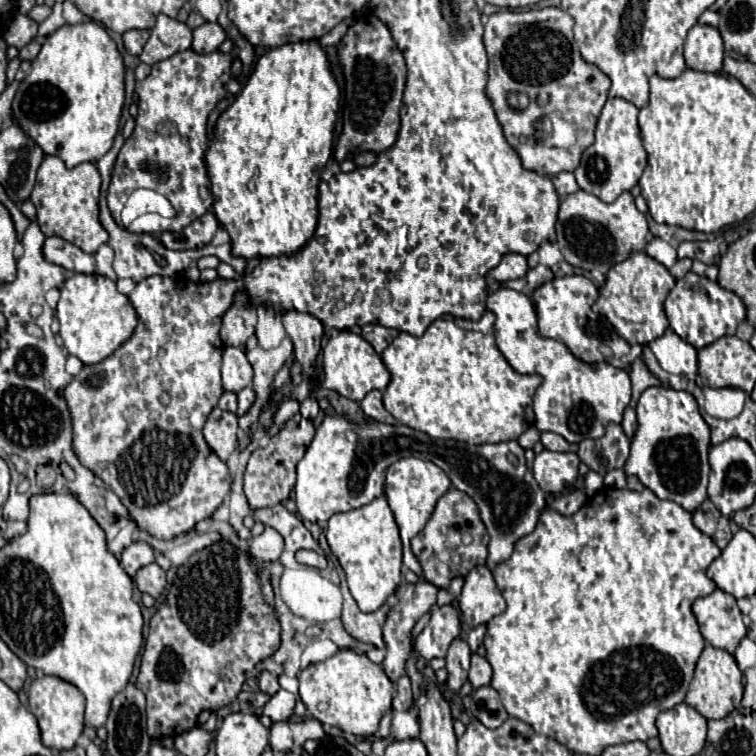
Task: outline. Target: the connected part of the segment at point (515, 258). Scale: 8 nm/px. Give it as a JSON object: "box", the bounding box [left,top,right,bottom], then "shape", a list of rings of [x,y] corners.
{"box":[488,254,528,282],"shape":[[[506,254],[502,258],[502,262],[488,272],[488,276],[492,276],[498,282],[506,282],[506,280],[522,278],[522,276],[526,276],[526,272],[528,272],[526,256],[522,256],[522,254]]]}

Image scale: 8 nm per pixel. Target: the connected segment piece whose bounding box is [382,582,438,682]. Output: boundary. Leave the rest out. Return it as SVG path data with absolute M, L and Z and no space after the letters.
M416 582L416 584L402 584L398 586L396 590L396 604L390 606L388 614L386 614L386 622L384 622L384 632L382 632L382 638L384 638L384 644L386 644L386 658L382 662L384 666L384 672L390 680L398 680L398 676L404 676L406 670L406 660L410 658L410 652L412 652L412 628L414 624L418 622L418 618L422 614L426 614L434 604L436 604L436 592L438 588L430 582Z

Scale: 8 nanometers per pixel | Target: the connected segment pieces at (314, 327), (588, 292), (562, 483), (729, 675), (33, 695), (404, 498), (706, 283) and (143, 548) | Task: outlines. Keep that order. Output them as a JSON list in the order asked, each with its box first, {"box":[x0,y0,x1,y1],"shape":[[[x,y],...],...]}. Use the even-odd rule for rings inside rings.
[{"box":[282,310,324,376],"shape":[[[286,310],[282,314],[282,324],[286,328],[286,334],[294,342],[294,356],[302,366],[302,372],[306,376],[318,374],[314,360],[320,352],[320,338],[324,334],[322,322],[310,314],[298,310]]]},{"box":[530,274,630,370],"shape":[[[572,274],[572,276],[562,276],[562,278],[554,278],[552,282],[546,282],[544,286],[536,288],[530,298],[536,306],[538,326],[542,336],[566,344],[566,348],[586,364],[610,362],[616,368],[628,370],[622,358],[630,354],[630,344],[622,336],[618,336],[618,332],[606,320],[606,316],[596,314],[592,310],[598,296],[600,296],[598,286],[592,280],[588,280],[586,276]]]},{"box":[532,450,580,494],"shape":[[[542,450],[534,460],[532,472],[544,492],[562,494],[572,488],[578,478],[578,466],[580,458],[574,452]]]},{"box":[686,644,744,720],"shape":[[[706,644],[704,652],[700,654],[700,660],[696,664],[696,672],[690,682],[690,688],[686,692],[686,704],[694,706],[708,720],[720,720],[736,710],[736,706],[742,700],[742,692],[744,692],[742,672],[740,672],[734,656],[728,654],[726,650]]]},{"box":[28,674,84,750],"shape":[[[44,674],[44,676],[38,676],[32,680],[28,698],[30,698],[28,708],[38,718],[38,724],[40,724],[42,742],[48,748],[56,748],[56,750],[74,748],[74,744],[84,728],[84,696],[82,696],[82,692],[74,684],[70,684],[62,678]]]},{"box":[384,458,450,578],"shape":[[[402,458],[394,462],[388,472],[386,472],[386,482],[384,482],[384,494],[388,500],[388,506],[396,518],[396,524],[400,528],[403,545],[403,568],[412,570],[422,578],[422,570],[418,559],[412,554],[410,540],[424,528],[428,518],[434,512],[434,506],[442,494],[450,488],[450,478],[442,468],[438,468],[430,460],[420,460],[420,458]]]},{"box":[664,272,746,350],"shape":[[[688,272],[684,278],[676,280],[676,286],[670,290],[670,294],[664,302],[664,308],[666,308],[670,328],[682,340],[690,342],[698,350],[716,342],[722,336],[734,334],[736,326],[746,318],[744,302],[736,294],[722,290],[716,282],[700,278],[694,272]],[[702,296],[706,296],[706,298],[702,298]]]},{"box":[120,542,154,578],"shape":[[[134,542],[134,544],[130,544],[122,552],[122,558],[120,558],[120,564],[122,564],[122,568],[126,570],[126,574],[130,578],[134,578],[136,572],[142,566],[152,564],[152,562],[154,562],[154,550],[146,542]]]}]

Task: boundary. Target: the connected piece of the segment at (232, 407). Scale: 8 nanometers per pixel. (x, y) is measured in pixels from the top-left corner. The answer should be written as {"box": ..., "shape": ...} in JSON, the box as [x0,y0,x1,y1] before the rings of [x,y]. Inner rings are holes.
{"box":[218,392,238,412],"shape":[[[224,392],[220,402],[218,402],[218,408],[222,410],[228,410],[228,412],[236,412],[238,404],[236,404],[236,394],[234,392]]]}

